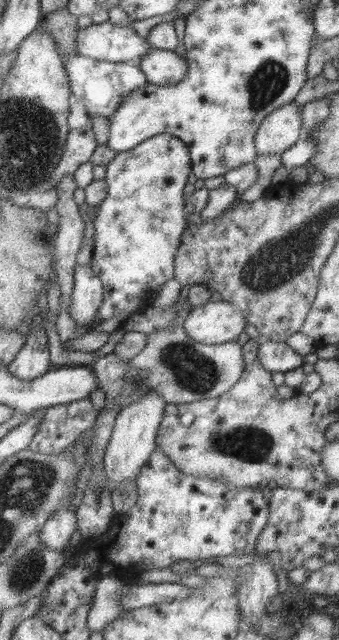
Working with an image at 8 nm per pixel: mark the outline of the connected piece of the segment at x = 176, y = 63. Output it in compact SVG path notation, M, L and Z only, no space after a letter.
M150 48L137 62L148 83L158 86L177 84L186 75L186 61L174 51Z

